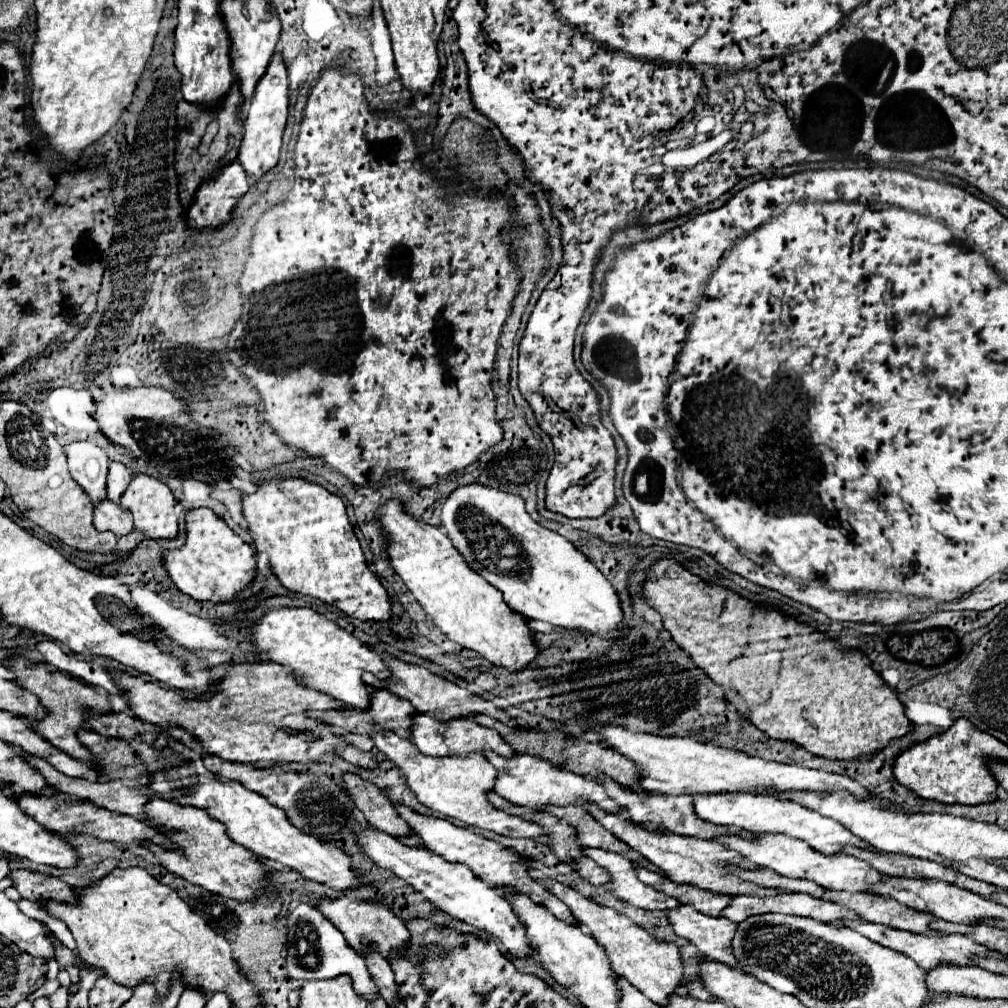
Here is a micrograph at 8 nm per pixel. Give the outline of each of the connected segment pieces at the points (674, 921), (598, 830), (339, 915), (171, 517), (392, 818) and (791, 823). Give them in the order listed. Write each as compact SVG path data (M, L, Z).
M682 905L676 911L666 911L676 935L694 943L706 957L716 959L718 951L732 949L732 937L736 923L730 919L718 919L696 911L692 905Z
M554 807L552 813L558 819L566 819L568 823L572 823L574 827L578 827L580 835L578 835L578 843L584 847L594 847L594 849L606 849L606 851L614 851L620 855L628 855L628 859L632 859L632 863L662 873L656 865L648 863L648 859L644 859L640 853L636 853L632 847L628 847L624 841L616 839L610 831L606 831L584 807Z
M340 897L340 899L322 899L318 909L344 933L348 945L360 955L366 955L368 953L366 949L370 947L370 951L376 951L384 959L388 959L390 951L402 951L410 941L410 933L406 925L384 905L372 905L372 903Z
M134 475L128 491L122 499L122 509L134 515L134 525L140 529L148 539L174 539L178 535L178 515L176 515L176 501L168 485L148 475Z
M348 773L344 775L344 785L352 795L356 807L364 813L366 821L392 837L406 837L412 833L410 825L398 815L394 803L388 799L388 793L378 785L364 781L360 775Z
M696 795L694 805L696 805L696 813L708 823L736 825L752 833L782 833L782 835L806 841L814 851L822 855L838 855L848 845L876 851L870 843L858 839L838 821L822 817L820 813L810 811L808 807L802 807L794 801L780 801L770 795Z

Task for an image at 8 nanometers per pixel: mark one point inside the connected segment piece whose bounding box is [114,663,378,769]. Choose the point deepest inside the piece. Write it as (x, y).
(258, 713)

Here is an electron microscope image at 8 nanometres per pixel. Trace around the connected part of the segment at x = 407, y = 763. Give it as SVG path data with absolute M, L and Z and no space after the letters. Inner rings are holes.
M396 737L392 741L394 749L400 751L402 759L390 759L400 767L408 779L410 789L416 793L418 801L426 805L432 811L438 811L446 817L452 817L460 823L466 823L470 827L480 827L498 835L508 837L526 837L526 839L538 839L544 837L546 831L526 819L508 815L500 809L496 809L488 801L488 793L494 789L494 781L498 777L498 771L486 761L482 755L466 755L466 757L426 757L418 751L418 747L402 737Z

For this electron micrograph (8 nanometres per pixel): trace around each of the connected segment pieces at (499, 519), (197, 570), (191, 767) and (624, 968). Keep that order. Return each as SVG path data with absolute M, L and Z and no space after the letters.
M478 483L460 487L442 505L442 527L446 529L452 545L462 553L466 563L490 585L504 593L504 601L512 611L522 613L528 619L548 621L556 627L588 631L592 635L598 635L600 639L624 637L624 613L620 607L620 597L610 581L570 541L532 521L526 513L522 497Z
M192 509L186 515L186 545L164 555L166 569L176 587L196 601L230 603L256 577L256 555L212 509Z
M200 759L186 763L182 767L174 767L168 771L152 773L150 777L150 791L158 793L164 799L178 801L182 805L192 805L198 809L206 809L212 819L220 821L226 825L228 837L254 851L260 857L280 861L284 867L298 871L304 879L324 883L336 891L346 891L346 889L358 889L368 885L366 877L360 877L350 863L350 855L346 855L340 847L320 841L312 835L304 835L292 823L288 823L288 817L284 811L268 803L262 795L246 789L242 783L224 779L220 775L210 773Z
M570 891L570 909L574 917L578 919L584 933L592 935L608 953L608 959L612 961L612 967L616 973L620 973L628 983L632 983L640 993L644 993L650 1001L658 1005L666 1005L668 999L676 993L678 987L682 987L684 979L684 967L680 959L680 951L676 943L666 943L654 939L646 929L632 923L626 915L620 915L618 911L610 907L602 907L592 899L582 897L576 891Z

